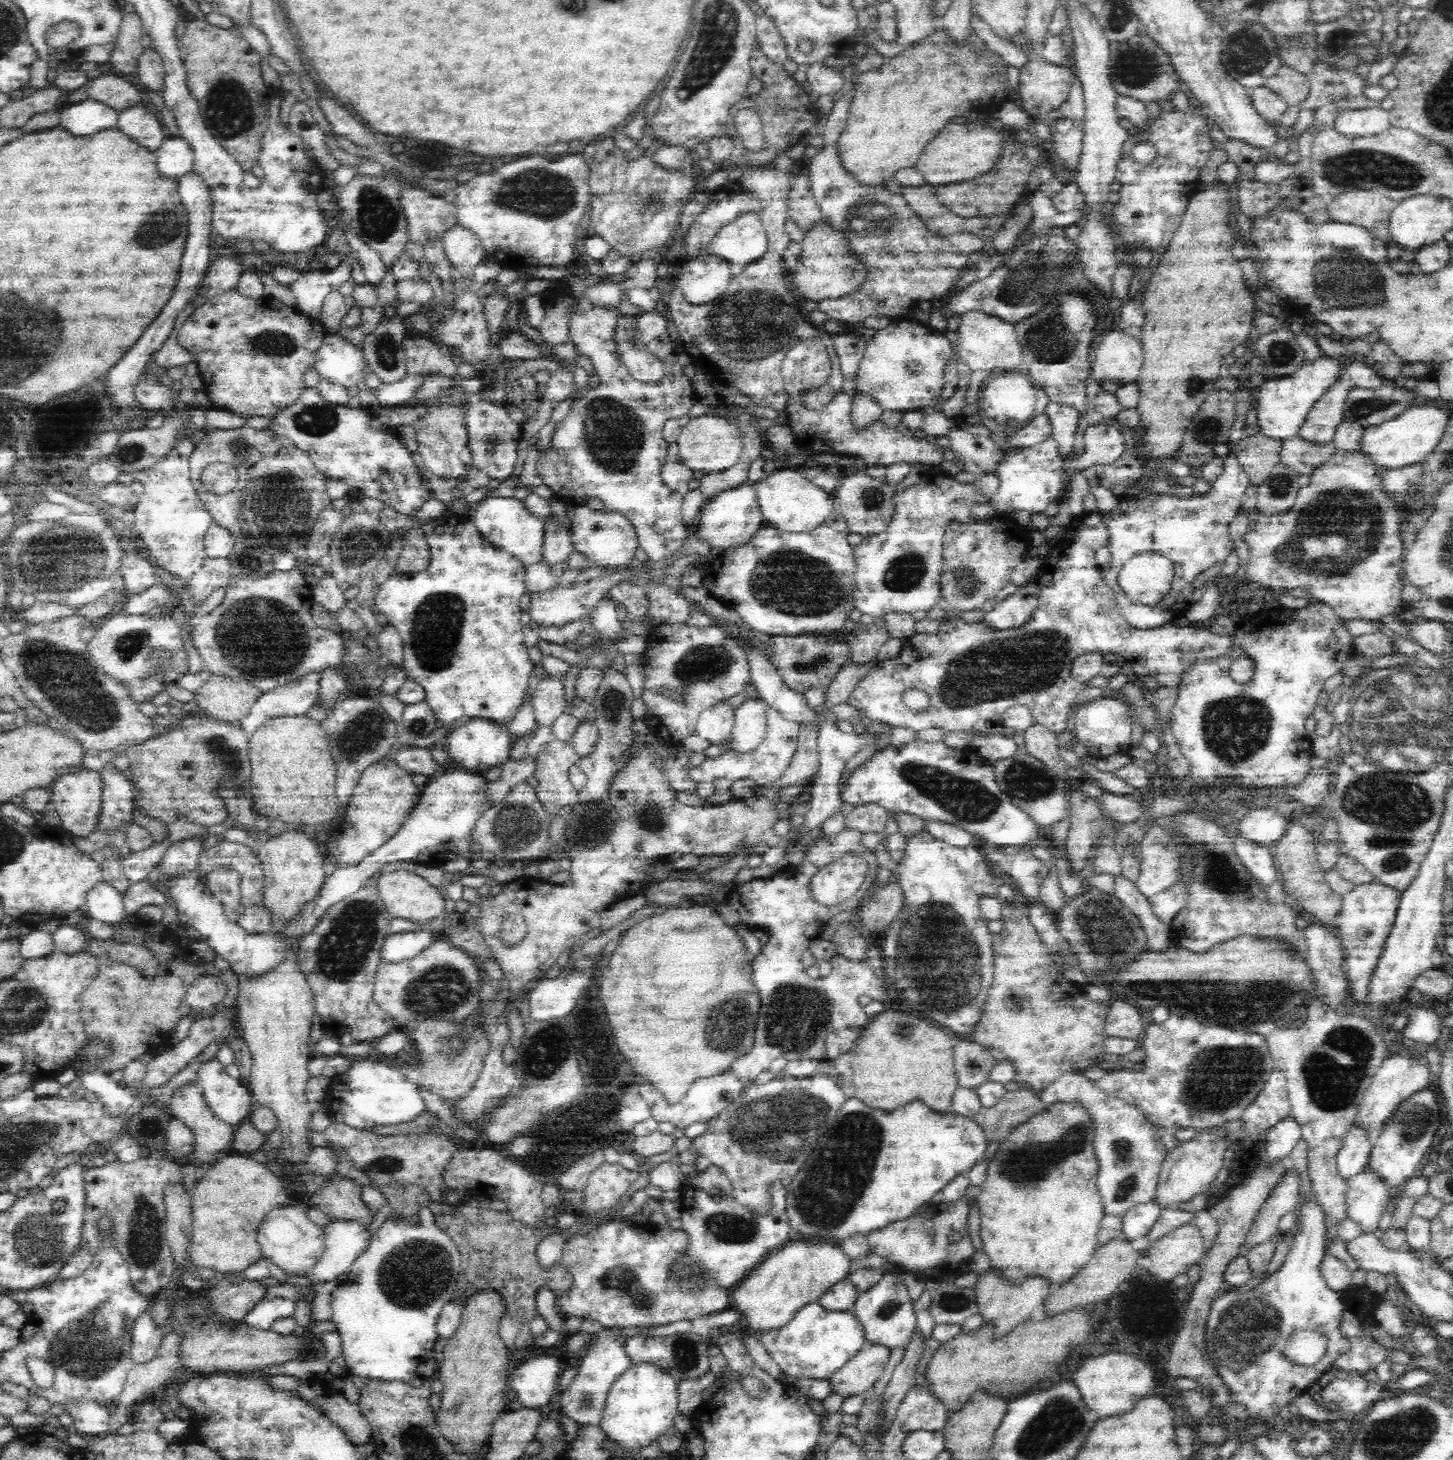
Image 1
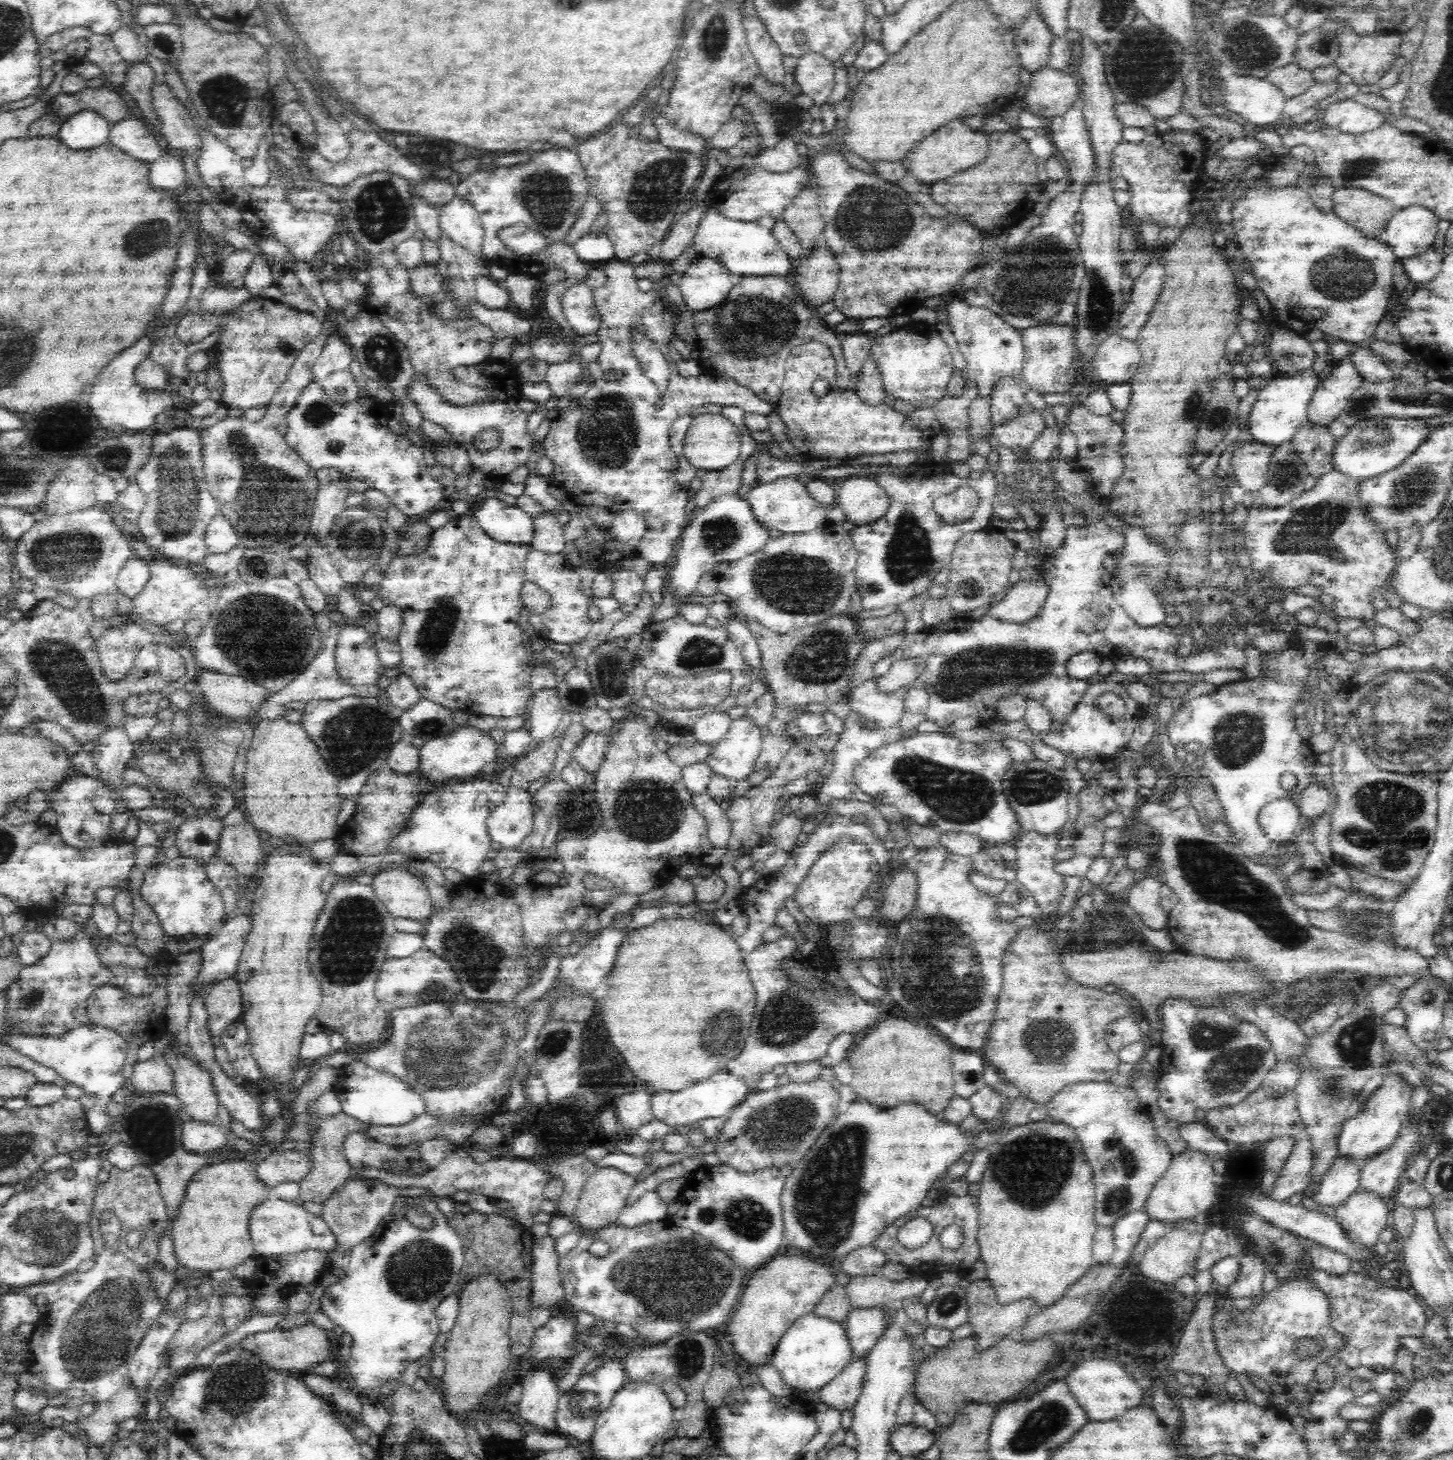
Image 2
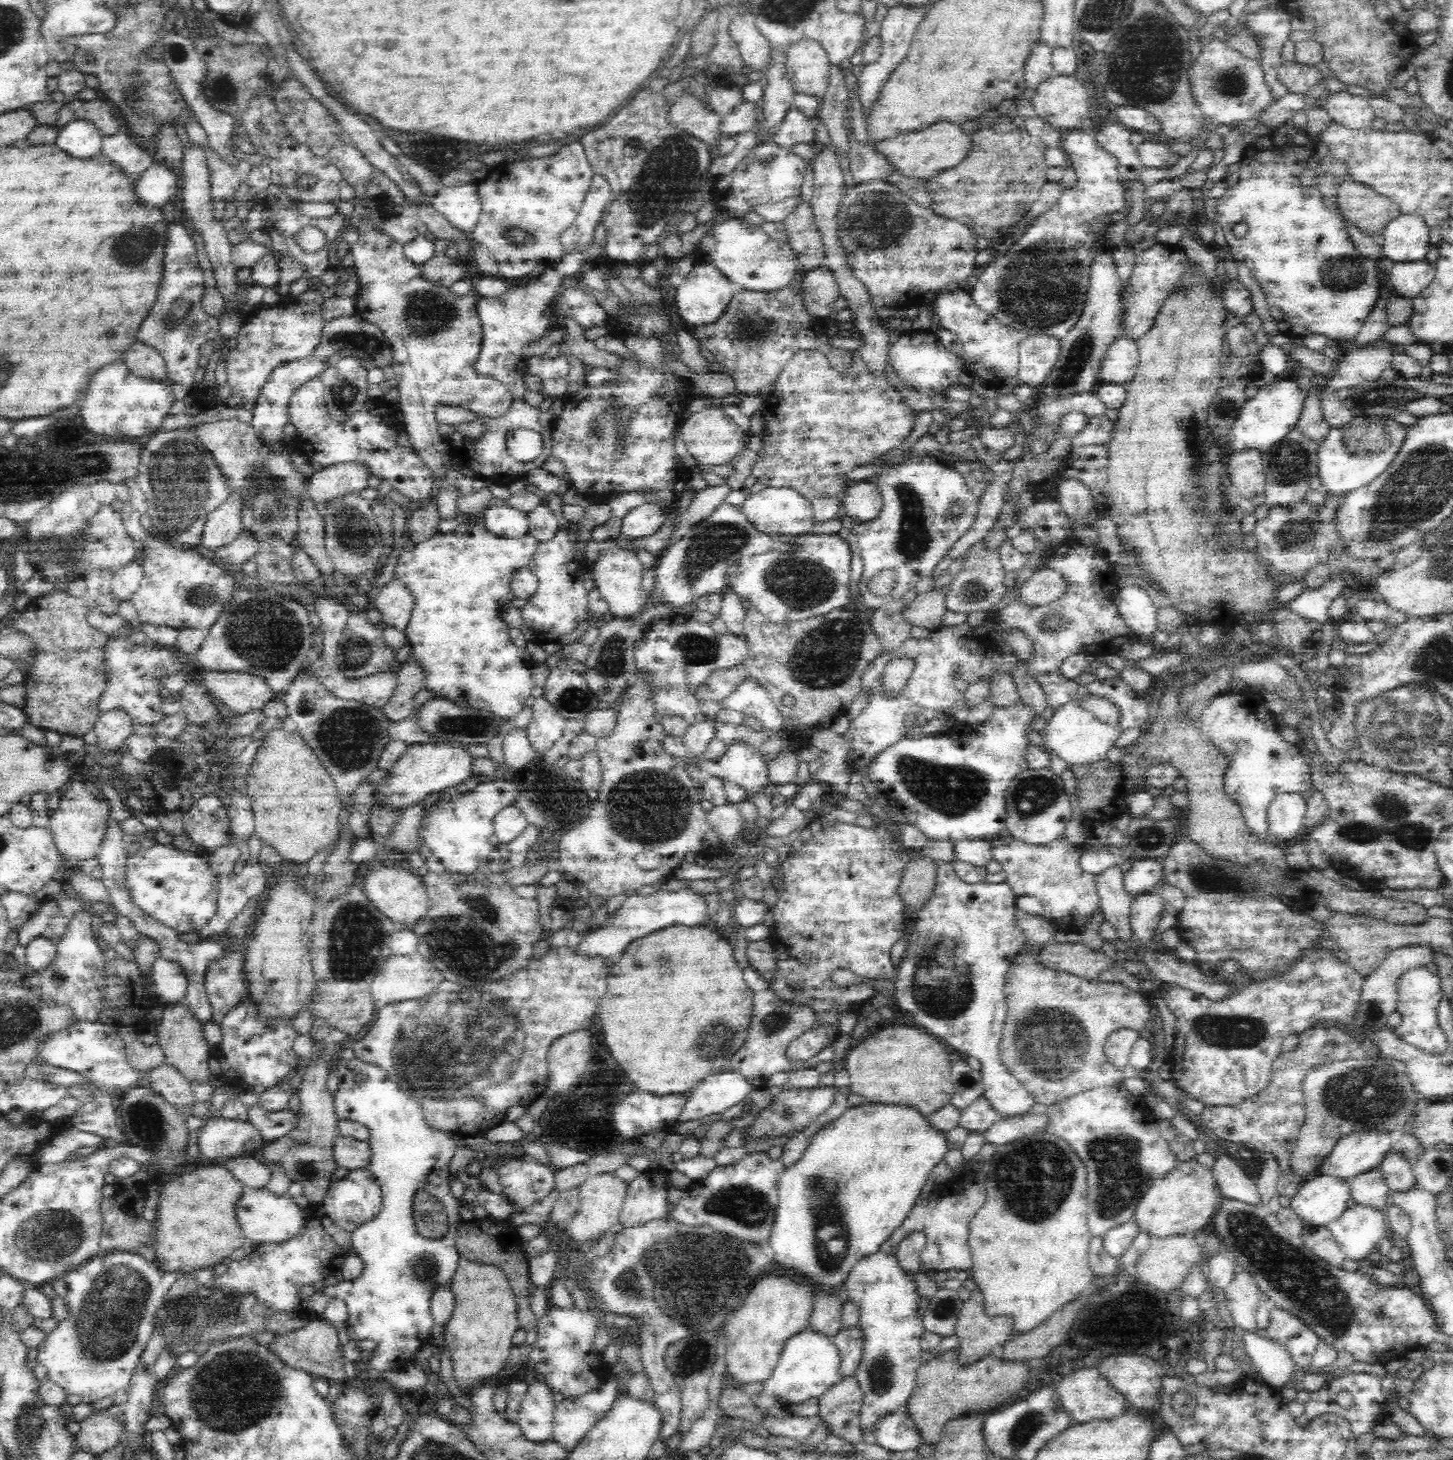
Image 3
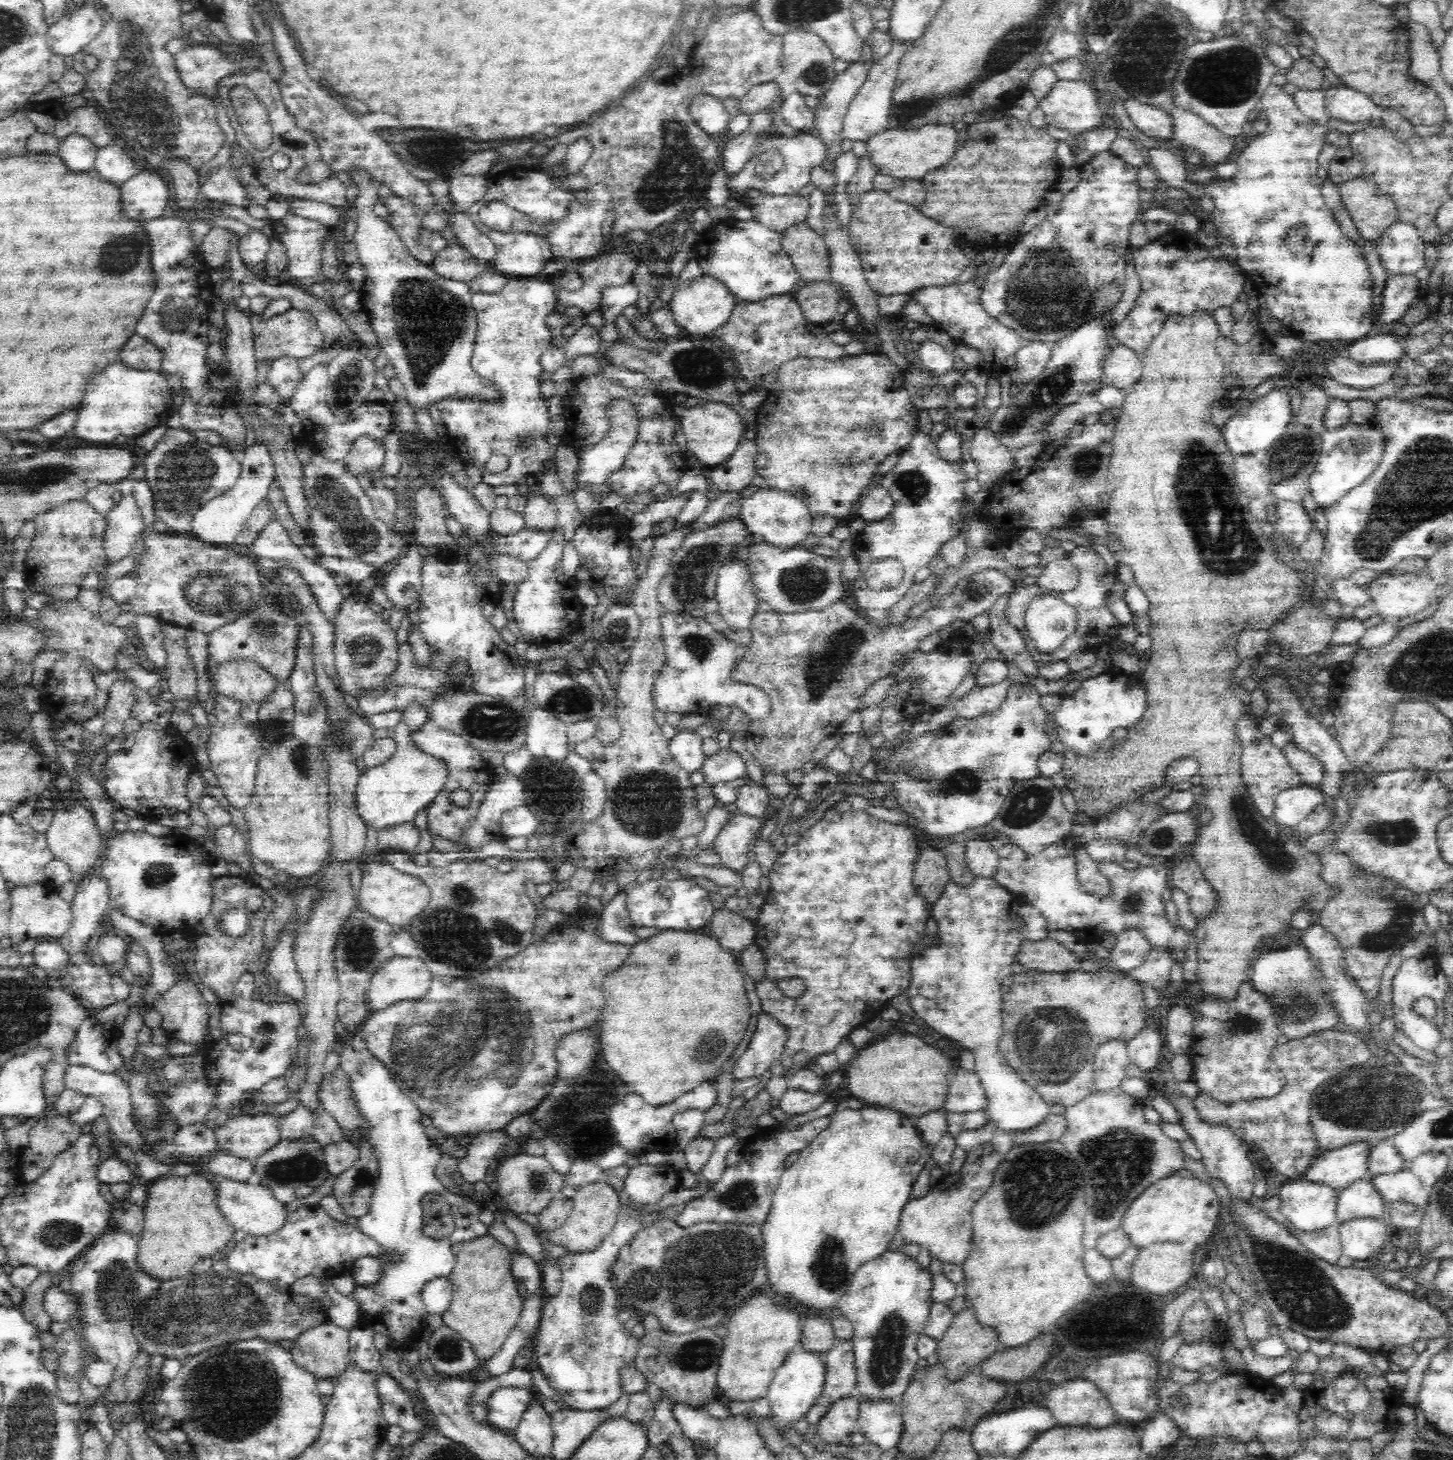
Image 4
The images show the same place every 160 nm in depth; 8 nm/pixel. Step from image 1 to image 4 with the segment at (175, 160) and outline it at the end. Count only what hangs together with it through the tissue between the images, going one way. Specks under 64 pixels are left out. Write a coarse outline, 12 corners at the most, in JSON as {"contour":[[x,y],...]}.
{"contour":[[141,171],[120,187],[122,212],[144,222],[172,204],[170,181]]}

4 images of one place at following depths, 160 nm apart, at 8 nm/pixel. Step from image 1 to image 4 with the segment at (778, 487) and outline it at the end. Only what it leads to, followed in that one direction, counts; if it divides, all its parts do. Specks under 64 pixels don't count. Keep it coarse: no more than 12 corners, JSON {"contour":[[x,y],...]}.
{"contour":[[758,489],[739,504],[746,528],[792,549],[813,516],[794,493]]}

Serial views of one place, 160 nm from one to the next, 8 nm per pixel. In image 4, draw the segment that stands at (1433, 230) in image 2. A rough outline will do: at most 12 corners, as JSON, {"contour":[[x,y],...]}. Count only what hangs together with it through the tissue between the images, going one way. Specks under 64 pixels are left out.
{"contour":[[1392,224],[1377,248],[1389,274],[1426,264],[1425,242],[1412,224]]}

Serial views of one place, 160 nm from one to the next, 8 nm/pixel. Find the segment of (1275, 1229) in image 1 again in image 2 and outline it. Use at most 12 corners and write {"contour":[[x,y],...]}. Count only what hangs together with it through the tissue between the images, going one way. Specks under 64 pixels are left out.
{"contour":[[1298,1139],[1273,1188],[1287,1202],[1311,1183],[1313,1148]]}

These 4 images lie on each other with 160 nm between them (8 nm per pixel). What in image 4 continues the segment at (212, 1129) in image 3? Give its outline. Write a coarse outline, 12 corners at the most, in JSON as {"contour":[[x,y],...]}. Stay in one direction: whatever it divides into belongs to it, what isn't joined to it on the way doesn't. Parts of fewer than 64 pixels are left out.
{"contour":[[275,1116],[214,1127],[216,1154],[255,1160],[280,1139]]}

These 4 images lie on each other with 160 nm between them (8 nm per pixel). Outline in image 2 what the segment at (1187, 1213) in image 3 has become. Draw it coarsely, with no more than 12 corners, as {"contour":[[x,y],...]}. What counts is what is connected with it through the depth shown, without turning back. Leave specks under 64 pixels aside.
{"contour":[[1174,1152],[1145,1204],[1190,1222],[1217,1204],[1211,1156]]}

